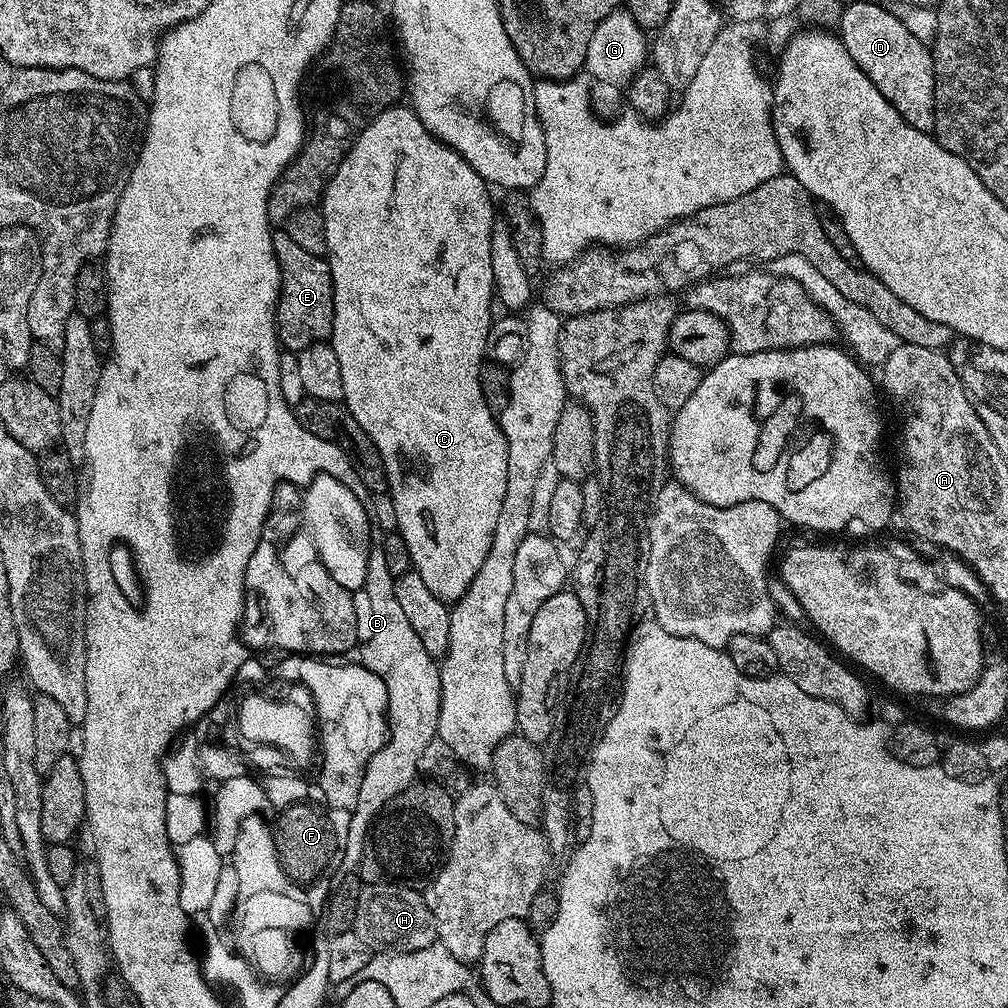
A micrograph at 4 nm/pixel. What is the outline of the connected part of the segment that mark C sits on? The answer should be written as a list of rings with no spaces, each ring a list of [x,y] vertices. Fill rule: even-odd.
[[[393,106],[386,109],[382,114],[375,116],[357,136],[352,149],[344,153],[338,170],[328,179],[328,185],[324,187],[324,195],[318,205],[320,216],[324,219],[326,259],[328,261],[328,269],[332,275],[334,318],[332,319],[330,343],[334,354],[338,354],[338,366],[342,370],[342,394],[344,395],[342,404],[343,407],[348,407],[348,412],[352,415],[353,422],[372,439],[372,444],[376,447],[377,454],[384,459],[384,472],[388,475],[388,488],[392,491],[392,512],[396,515],[394,528],[406,542],[406,550],[410,550],[412,568],[420,575],[422,582],[426,582],[430,594],[434,594],[434,598],[444,601],[449,606],[463,598],[470,586],[470,582],[474,582],[478,570],[482,570],[482,562],[490,552],[491,540],[494,538],[495,526],[498,524],[499,510],[502,508],[503,499],[506,498],[507,494],[507,440],[504,437],[503,430],[500,428],[497,413],[493,412],[492,407],[486,402],[484,391],[480,385],[480,370],[486,360],[488,331],[491,330],[494,319],[494,313],[491,312],[492,304],[494,305],[494,289],[492,287],[492,263],[490,262],[490,234],[492,233],[494,217],[492,217],[492,200],[488,197],[488,192],[490,192],[490,188],[489,185],[484,183],[484,179],[450,146],[446,146],[437,136],[430,134],[430,130],[426,130],[426,126],[422,126],[422,122],[417,118],[411,107]]]

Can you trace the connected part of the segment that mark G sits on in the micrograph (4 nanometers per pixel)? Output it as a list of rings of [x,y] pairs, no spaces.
[[[624,9],[611,12],[593,30],[584,59],[584,70],[591,79],[599,78],[590,86],[593,108],[599,115],[610,116],[619,111],[628,84],[645,67],[648,60],[648,38],[645,36],[645,29]]]

